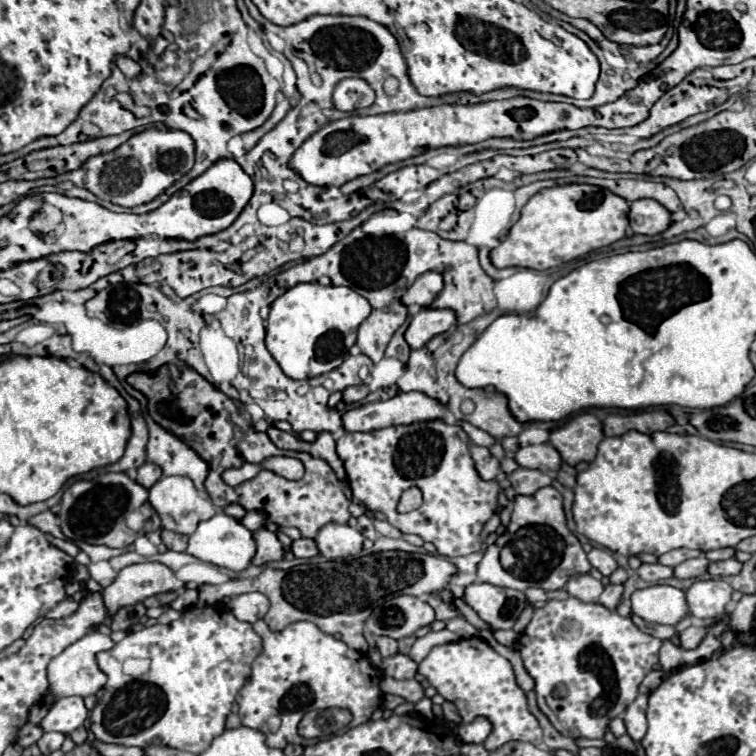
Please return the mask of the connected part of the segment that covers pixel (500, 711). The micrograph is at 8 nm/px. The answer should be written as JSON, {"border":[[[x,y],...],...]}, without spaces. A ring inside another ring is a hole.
{"border":[[[469,637],[433,647],[431,655],[419,663],[419,673],[427,677],[443,699],[455,703],[463,723],[471,723],[477,717],[491,721],[493,731],[483,743],[487,751],[493,751],[507,741],[527,741],[533,745],[543,743],[543,731],[537,717],[527,707],[527,695],[517,685],[511,663],[495,653],[485,639]]]}

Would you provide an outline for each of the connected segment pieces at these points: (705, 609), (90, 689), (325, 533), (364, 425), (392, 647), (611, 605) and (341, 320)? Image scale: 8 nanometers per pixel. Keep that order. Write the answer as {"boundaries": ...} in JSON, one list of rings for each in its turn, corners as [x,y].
{"boundaries":[[[[723,579],[695,581],[687,591],[689,611],[697,619],[715,619],[725,613],[727,603],[731,601],[731,585]]],[[[87,633],[83,639],[75,641],[73,645],[69,645],[61,655],[57,655],[51,663],[49,663],[49,683],[51,683],[51,693],[45,697],[45,703],[51,703],[59,697],[67,697],[67,695],[79,695],[79,697],[87,697],[87,695],[95,695],[97,691],[101,691],[107,683],[107,675],[99,669],[97,665],[97,651],[105,651],[111,649],[115,643],[111,641],[109,635],[103,633]]],[[[327,523],[319,535],[317,535],[317,547],[319,553],[327,559],[343,559],[343,557],[355,557],[363,551],[365,537],[349,527],[349,525],[337,525]]],[[[397,393],[393,399],[387,401],[377,401],[377,403],[365,403],[357,409],[351,409],[343,415],[343,427],[345,431],[371,431],[371,429],[383,429],[389,425],[411,425],[411,423],[419,423],[419,421],[437,421],[443,419],[443,415],[447,413],[447,407],[425,395],[425,393]]],[[[379,637],[377,639],[377,649],[381,653],[381,657],[391,657],[397,653],[397,641],[391,637]]],[[[607,585],[605,587],[605,591],[603,591],[603,595],[599,597],[599,603],[601,605],[605,605],[607,609],[617,609],[617,605],[621,603],[621,597],[623,597],[623,585]]],[[[299,283],[271,305],[267,317],[267,349],[291,379],[311,379],[339,367],[355,345],[359,325],[369,317],[371,305],[349,287]]]]}

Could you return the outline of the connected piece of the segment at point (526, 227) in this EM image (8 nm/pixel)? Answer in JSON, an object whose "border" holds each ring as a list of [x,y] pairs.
{"border":[[[557,185],[535,193],[521,209],[519,221],[499,247],[491,251],[495,267],[529,267],[545,271],[589,251],[623,239],[629,227],[629,203],[595,185]]]}

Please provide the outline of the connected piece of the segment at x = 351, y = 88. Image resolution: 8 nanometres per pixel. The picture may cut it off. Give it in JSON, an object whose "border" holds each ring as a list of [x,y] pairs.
{"border":[[[351,77],[351,79],[343,79],[337,83],[335,93],[333,93],[333,103],[339,111],[357,111],[363,107],[369,107],[369,91],[371,91],[371,103],[375,103],[375,91],[371,89],[371,85],[361,79],[361,77]]]}

